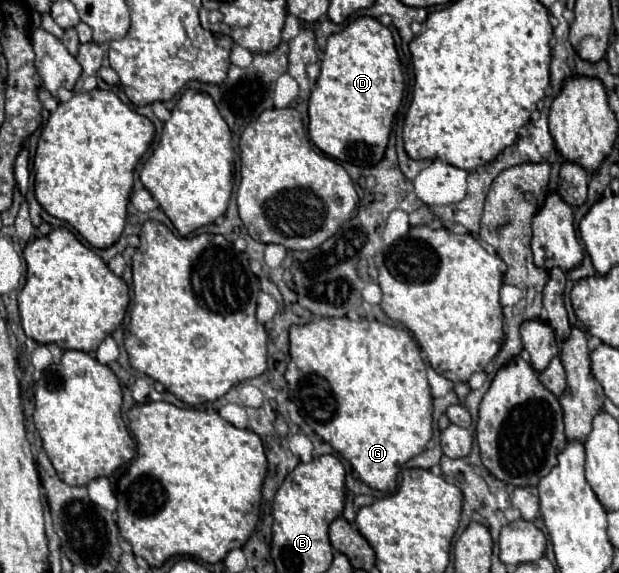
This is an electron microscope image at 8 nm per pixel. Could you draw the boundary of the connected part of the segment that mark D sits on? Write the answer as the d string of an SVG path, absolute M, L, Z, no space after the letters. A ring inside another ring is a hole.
M370 16L356 18L342 32L336 32L328 38L324 58L322 58L322 70L308 102L310 140L324 154L340 162L350 162L360 168L374 166L382 160L386 152L394 114L400 108L402 94L404 94L404 76L402 76L392 32L384 24L380 24L376 18L370 18Z

